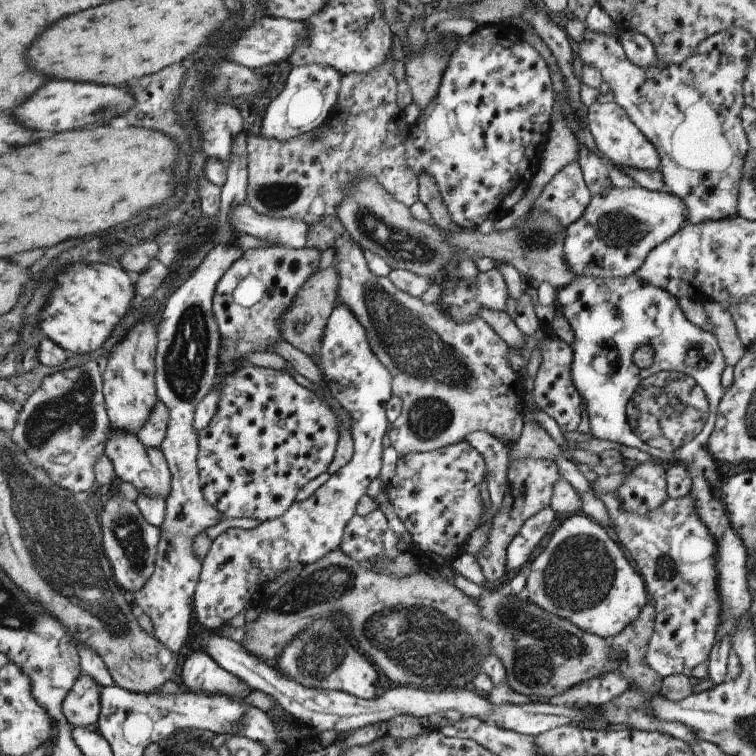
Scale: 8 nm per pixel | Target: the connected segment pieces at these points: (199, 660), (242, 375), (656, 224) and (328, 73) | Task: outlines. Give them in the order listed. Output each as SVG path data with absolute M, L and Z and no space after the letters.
M201 650L185 651L185 661L181 666L181 680L189 691L222 693L227 697L243 700L251 691L242 681L222 670Z
M247 364L239 367L231 375L223 377L219 386L220 394L216 412L212 415L211 421L207 424L207 427L196 432L196 466L202 496L210 506L213 506L213 508L222 515L222 518L254 518L262 522L279 518L281 514L287 511L287 508L292 506L298 489L321 473L327 471L338 440L337 417L334 416L333 410L329 408L328 404L321 401L313 391L297 385L293 378L283 371L258 368L257 366Z
M638 185L629 189L612 186L601 195L591 195L580 218L565 227L563 259L577 277L627 277L639 269L655 246L685 224L686 211L674 195L647 191Z
M312 63L292 67L283 90L266 106L259 135L267 139L287 141L318 128L335 107L341 78L339 72L326 65Z

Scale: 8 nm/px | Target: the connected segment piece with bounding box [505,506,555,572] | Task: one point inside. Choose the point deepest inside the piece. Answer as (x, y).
(518, 551)

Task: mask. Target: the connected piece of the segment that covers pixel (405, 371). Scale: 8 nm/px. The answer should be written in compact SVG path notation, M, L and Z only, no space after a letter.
M341 236L335 240L335 256L331 265L336 269L338 274L338 297L337 301L343 304L354 315L359 325L365 332L365 339L371 353L377 358L377 361L383 366L384 370L391 376L390 394L399 398L400 416L391 422L391 428L387 432L390 446L399 454L423 453L444 448L445 446L455 445L464 441L464 439L473 432L480 431L489 434L500 444L510 448L518 439L524 429L522 416L517 411L517 404L523 401L523 391L521 387L521 374L513 370L509 363L509 349L506 343L487 325L479 316L475 315L466 321L455 321L447 315L447 312L437 303L423 304L419 297L411 297L405 292L401 292L393 286L386 277L375 277L366 266L366 258L362 256L362 250L348 236Z

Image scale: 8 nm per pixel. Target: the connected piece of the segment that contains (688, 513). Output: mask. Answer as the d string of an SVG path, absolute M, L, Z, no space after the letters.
M615 491L601 493L597 501L606 511L613 539L643 580L647 598L654 609L654 628L642 662L661 677L677 674L689 677L695 666L707 663L716 640L716 631L722 624L722 607L714 566L718 554L716 541L709 535L704 522L699 519L690 495L677 499L667 498L658 508L643 515L622 510Z

